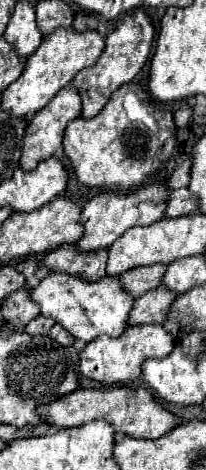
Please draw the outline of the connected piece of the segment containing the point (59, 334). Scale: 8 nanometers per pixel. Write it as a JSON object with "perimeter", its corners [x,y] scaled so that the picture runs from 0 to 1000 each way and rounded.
{"perimeter":[[[282,687],[252,696],[243,717],[252,717],[262,726],[282,726],[301,738],[340,738],[340,734],[359,730],[359,717],[350,717],[320,700],[301,700],[301,691],[282,691]]]}

